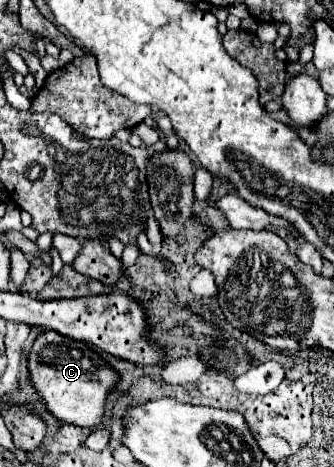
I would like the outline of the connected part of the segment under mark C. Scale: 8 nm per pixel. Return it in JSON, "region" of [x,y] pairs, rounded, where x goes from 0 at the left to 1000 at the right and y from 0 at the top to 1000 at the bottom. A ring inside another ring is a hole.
{"region":[[[153,704],[111,722],[87,756],[87,790],[111,837],[129,846],[141,876],[183,901],[213,910],[284,919],[314,897],[314,867],[326,842],[350,829],[362,803],[260,734],[183,722]]]}

